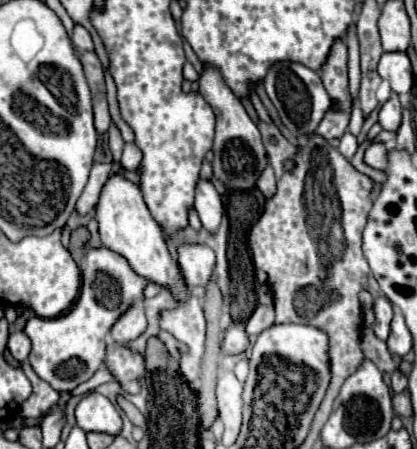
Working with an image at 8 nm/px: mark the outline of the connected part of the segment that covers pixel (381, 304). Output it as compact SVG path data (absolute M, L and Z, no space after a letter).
M379 297L373 303L373 311L375 311L377 321L381 321L381 323L377 323L379 329L375 329L379 333L379 337L381 337L381 335L385 335L389 331L389 325L391 325L391 319L393 319L393 307L385 297Z

